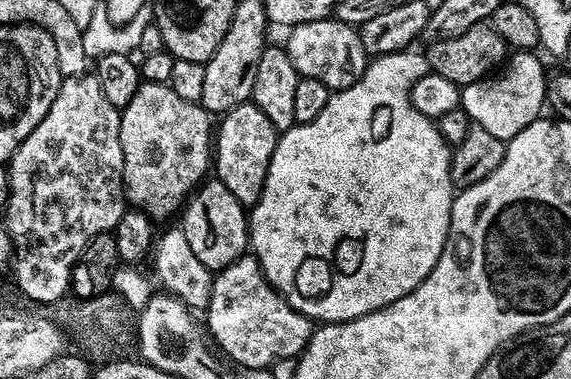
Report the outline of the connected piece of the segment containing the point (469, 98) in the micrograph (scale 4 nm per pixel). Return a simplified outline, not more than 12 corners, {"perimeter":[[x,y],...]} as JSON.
{"perimeter":[[515,51],[461,89],[471,123],[504,143],[540,120],[548,70]]}

